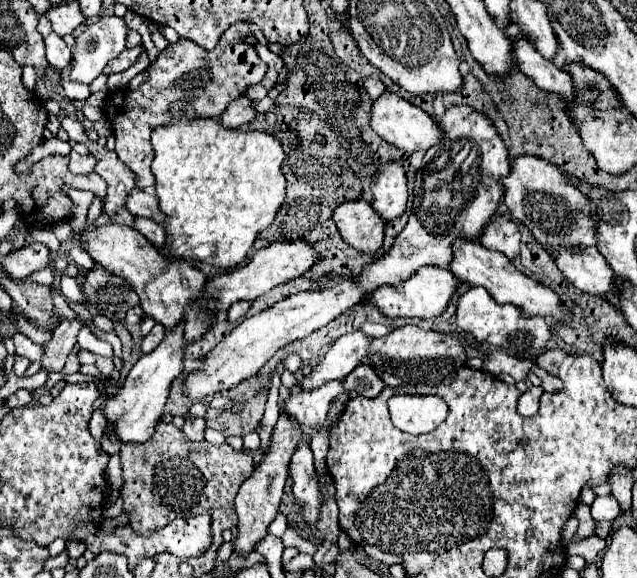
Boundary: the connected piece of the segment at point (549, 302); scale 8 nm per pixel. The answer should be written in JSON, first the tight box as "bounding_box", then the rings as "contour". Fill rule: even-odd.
{"bounding_box":[449,238,571,322],"contour":[[[459,238],[453,242],[453,260],[451,260],[451,266],[449,270],[461,278],[463,282],[471,284],[471,286],[483,286],[493,298],[495,302],[499,304],[515,304],[515,306],[521,306],[525,310],[527,316],[551,316],[553,320],[561,322],[561,320],[571,320],[571,312],[559,302],[557,294],[531,280],[529,276],[525,276],[523,272],[519,272],[511,262],[509,258],[497,254],[497,252],[491,252],[487,250],[485,246],[481,246],[479,240],[465,240],[465,238]]]}

